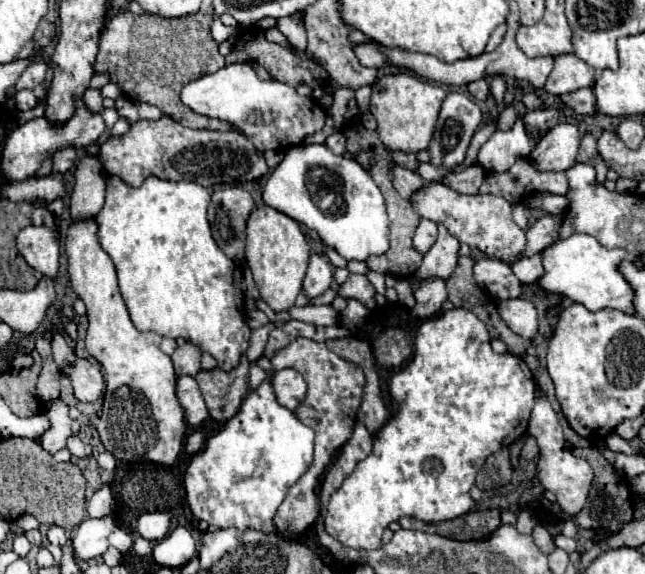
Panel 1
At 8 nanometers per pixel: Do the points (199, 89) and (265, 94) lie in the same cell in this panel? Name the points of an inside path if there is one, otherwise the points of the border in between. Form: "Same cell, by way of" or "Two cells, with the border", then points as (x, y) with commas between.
Same cell, by way of (229, 96)

